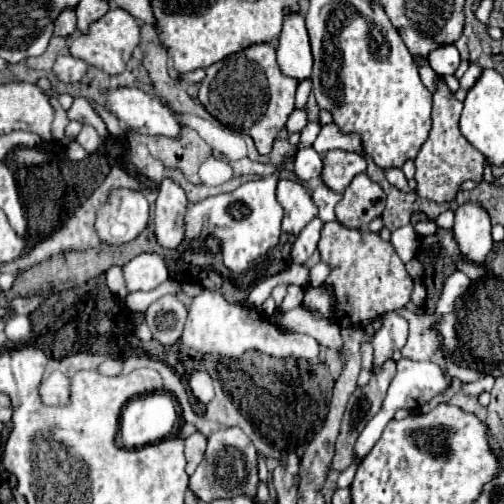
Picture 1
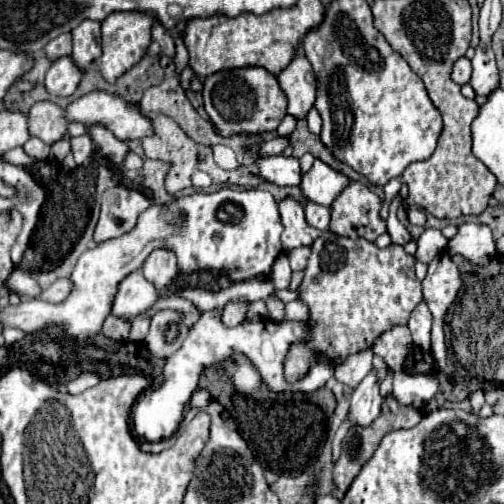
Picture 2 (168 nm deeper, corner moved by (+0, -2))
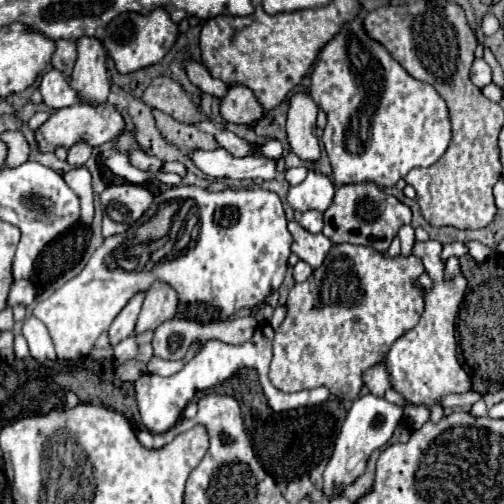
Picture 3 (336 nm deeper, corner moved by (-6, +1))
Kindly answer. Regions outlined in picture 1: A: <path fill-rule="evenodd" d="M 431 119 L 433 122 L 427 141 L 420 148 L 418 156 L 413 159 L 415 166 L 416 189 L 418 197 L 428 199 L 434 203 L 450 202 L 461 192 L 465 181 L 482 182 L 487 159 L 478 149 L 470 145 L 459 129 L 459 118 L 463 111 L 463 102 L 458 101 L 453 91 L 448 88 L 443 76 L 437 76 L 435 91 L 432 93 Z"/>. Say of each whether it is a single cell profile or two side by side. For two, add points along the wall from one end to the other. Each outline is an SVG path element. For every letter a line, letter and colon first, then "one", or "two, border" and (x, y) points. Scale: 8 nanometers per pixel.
A: one

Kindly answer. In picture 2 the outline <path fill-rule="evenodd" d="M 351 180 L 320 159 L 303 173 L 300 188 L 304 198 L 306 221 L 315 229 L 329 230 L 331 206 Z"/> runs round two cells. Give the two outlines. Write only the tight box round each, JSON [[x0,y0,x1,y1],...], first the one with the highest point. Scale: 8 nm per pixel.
[[300,159,351,206],[304,200,331,232]]

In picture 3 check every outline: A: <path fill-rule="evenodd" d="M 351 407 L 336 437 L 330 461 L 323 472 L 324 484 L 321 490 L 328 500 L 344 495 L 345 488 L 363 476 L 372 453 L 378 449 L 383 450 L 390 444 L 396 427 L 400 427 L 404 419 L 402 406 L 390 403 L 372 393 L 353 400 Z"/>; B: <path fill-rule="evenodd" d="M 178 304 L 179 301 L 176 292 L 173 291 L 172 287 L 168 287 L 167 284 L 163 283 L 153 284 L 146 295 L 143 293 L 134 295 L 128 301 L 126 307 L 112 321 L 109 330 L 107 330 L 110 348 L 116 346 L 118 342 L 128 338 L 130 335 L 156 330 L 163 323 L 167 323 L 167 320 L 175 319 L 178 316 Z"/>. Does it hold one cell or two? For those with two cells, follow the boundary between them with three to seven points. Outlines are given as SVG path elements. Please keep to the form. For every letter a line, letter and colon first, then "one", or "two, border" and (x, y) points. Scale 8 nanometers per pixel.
A: one
B: two, border (145, 295), (135, 321), (134, 334)

